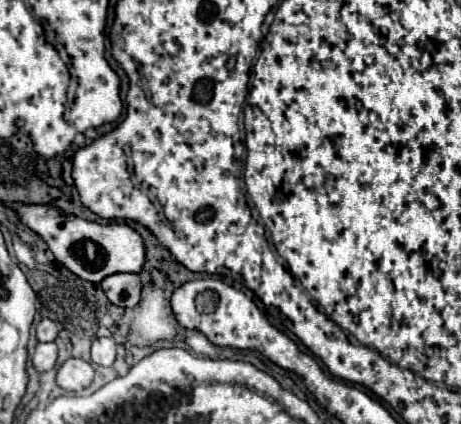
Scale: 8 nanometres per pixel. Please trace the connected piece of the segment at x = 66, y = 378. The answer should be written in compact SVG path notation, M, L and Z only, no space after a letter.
M67 359L57 369L57 385L65 391L79 393L93 381L93 367L83 359Z

